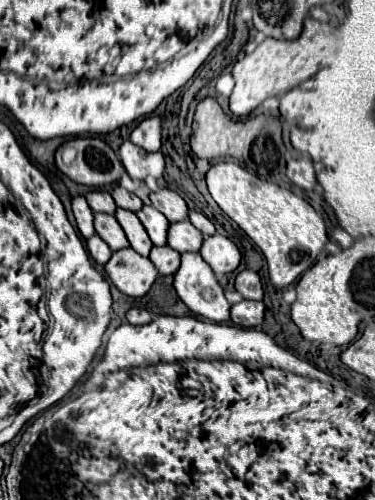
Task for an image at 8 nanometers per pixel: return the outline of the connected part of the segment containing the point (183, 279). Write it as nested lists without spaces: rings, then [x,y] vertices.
[[[197,252],[181,254],[181,266],[175,272],[173,286],[191,312],[211,322],[229,322],[231,304],[225,300],[223,288],[213,278],[213,270],[205,266]]]

